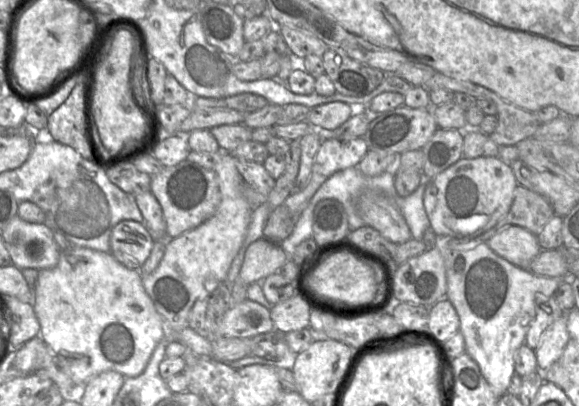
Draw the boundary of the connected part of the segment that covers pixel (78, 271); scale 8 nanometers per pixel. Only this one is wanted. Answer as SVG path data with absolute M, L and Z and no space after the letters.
M72 246L60 253L59 261L53 268L41 269L33 289L33 309L40 324L39 336L46 343L51 352L56 355L61 366L76 384L86 384L93 376L104 371L117 371L125 377L136 377L141 374L165 333L165 321L156 311L154 304L145 291L139 270L128 269L119 263L110 252L98 251L86 247Z

